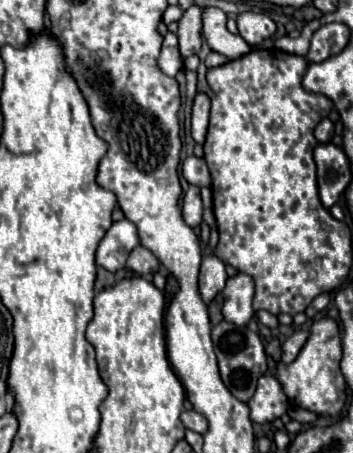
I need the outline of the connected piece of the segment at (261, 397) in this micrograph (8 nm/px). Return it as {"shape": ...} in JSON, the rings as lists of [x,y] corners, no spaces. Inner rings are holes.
{"shape":[[[264,374],[258,380],[256,394],[248,400],[248,406],[250,406],[252,422],[262,424],[262,422],[272,422],[274,418],[280,418],[288,408],[288,398],[284,396],[280,382],[274,376]]]}

